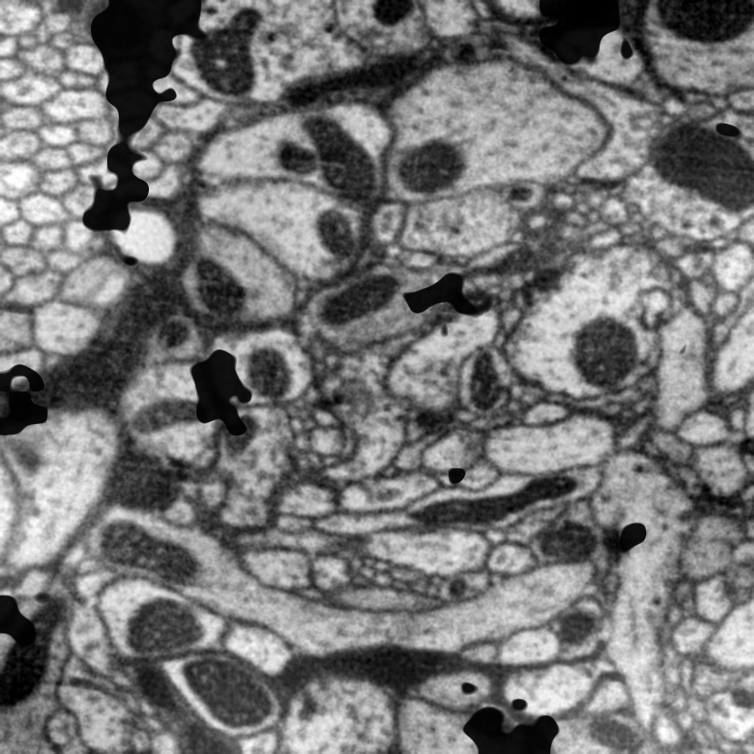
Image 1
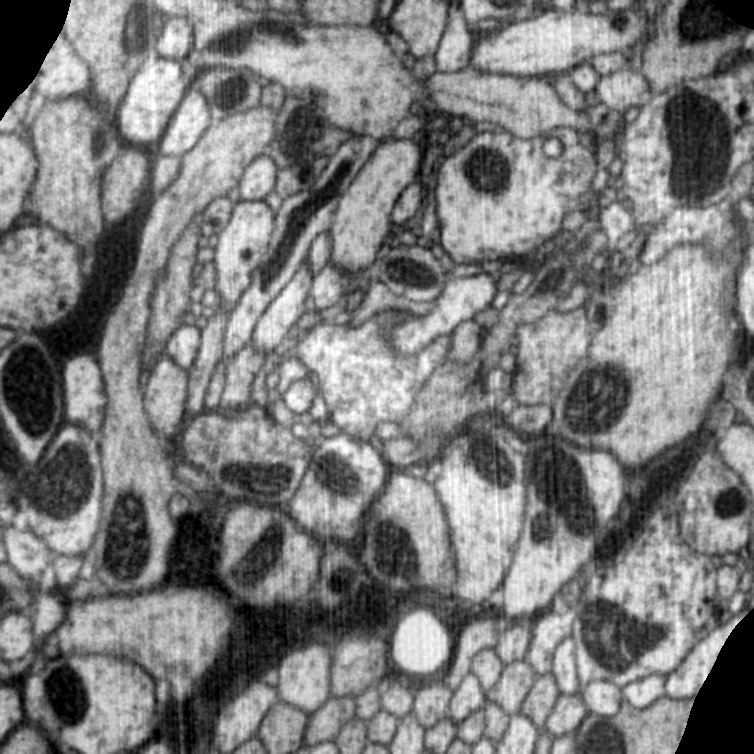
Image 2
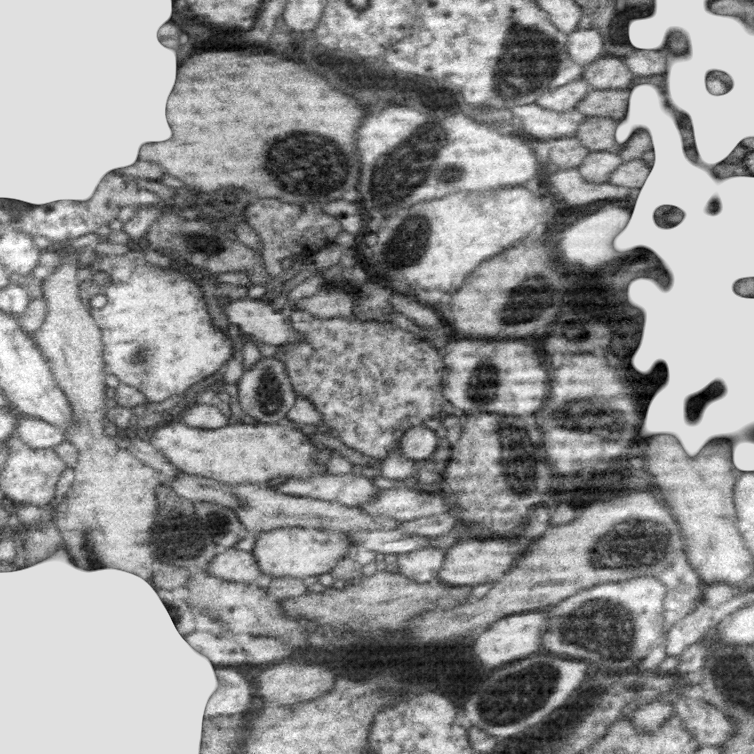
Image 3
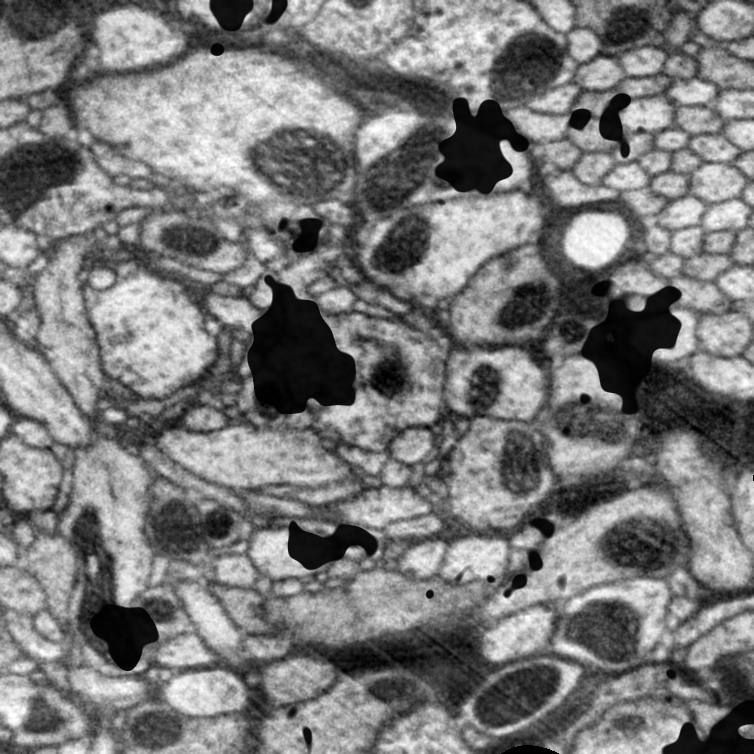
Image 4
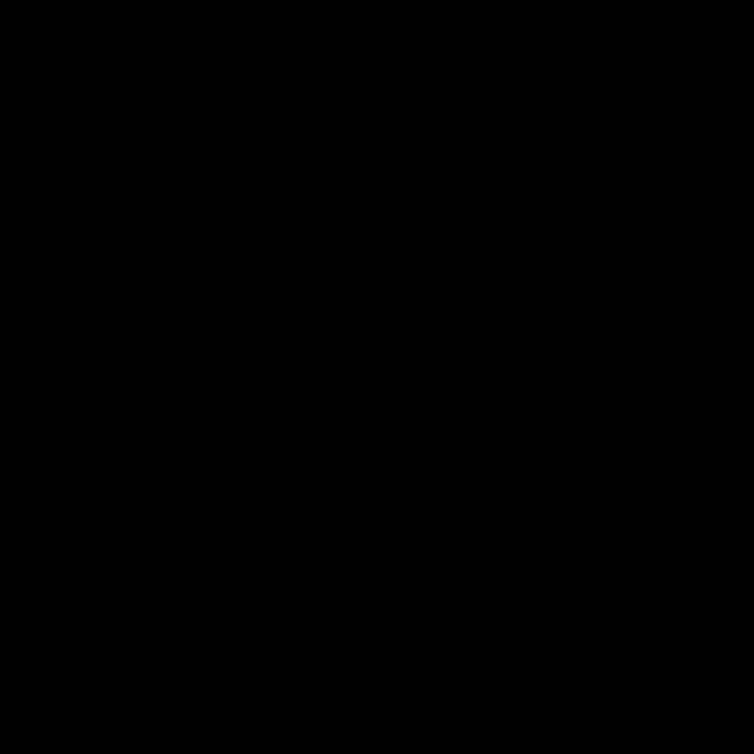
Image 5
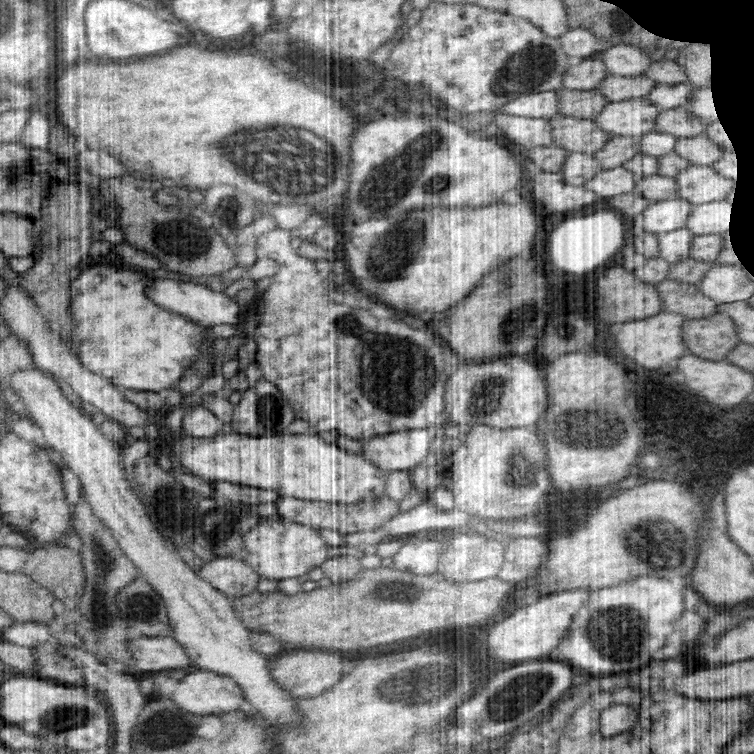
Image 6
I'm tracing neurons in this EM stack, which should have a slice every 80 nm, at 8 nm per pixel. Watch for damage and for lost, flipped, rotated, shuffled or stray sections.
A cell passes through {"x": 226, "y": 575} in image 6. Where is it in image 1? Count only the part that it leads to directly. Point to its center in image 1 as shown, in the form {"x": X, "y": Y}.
{"x": 507, "y": 559}

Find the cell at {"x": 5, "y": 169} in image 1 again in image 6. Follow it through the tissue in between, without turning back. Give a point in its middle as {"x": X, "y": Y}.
{"x": 699, "y": 185}

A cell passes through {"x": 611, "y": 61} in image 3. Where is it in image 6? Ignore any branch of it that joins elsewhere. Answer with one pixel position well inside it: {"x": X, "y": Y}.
{"x": 587, "y": 77}

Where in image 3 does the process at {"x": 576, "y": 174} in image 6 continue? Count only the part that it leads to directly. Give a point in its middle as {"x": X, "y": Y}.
{"x": 599, "y": 167}

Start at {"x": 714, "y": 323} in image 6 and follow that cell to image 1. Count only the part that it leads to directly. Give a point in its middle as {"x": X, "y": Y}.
{"x": 7, "y": 329}

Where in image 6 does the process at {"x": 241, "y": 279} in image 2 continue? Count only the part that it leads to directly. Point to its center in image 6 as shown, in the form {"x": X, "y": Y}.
{"x": 280, "y": 550}

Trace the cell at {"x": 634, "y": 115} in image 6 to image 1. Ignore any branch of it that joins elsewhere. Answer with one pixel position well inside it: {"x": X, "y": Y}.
{"x": 70, "y": 105}

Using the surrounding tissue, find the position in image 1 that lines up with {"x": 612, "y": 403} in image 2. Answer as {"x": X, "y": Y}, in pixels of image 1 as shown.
{"x": 441, "y": 150}

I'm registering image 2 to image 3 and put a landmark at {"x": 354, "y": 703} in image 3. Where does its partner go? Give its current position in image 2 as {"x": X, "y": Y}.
{"x": 84, "y": 232}

